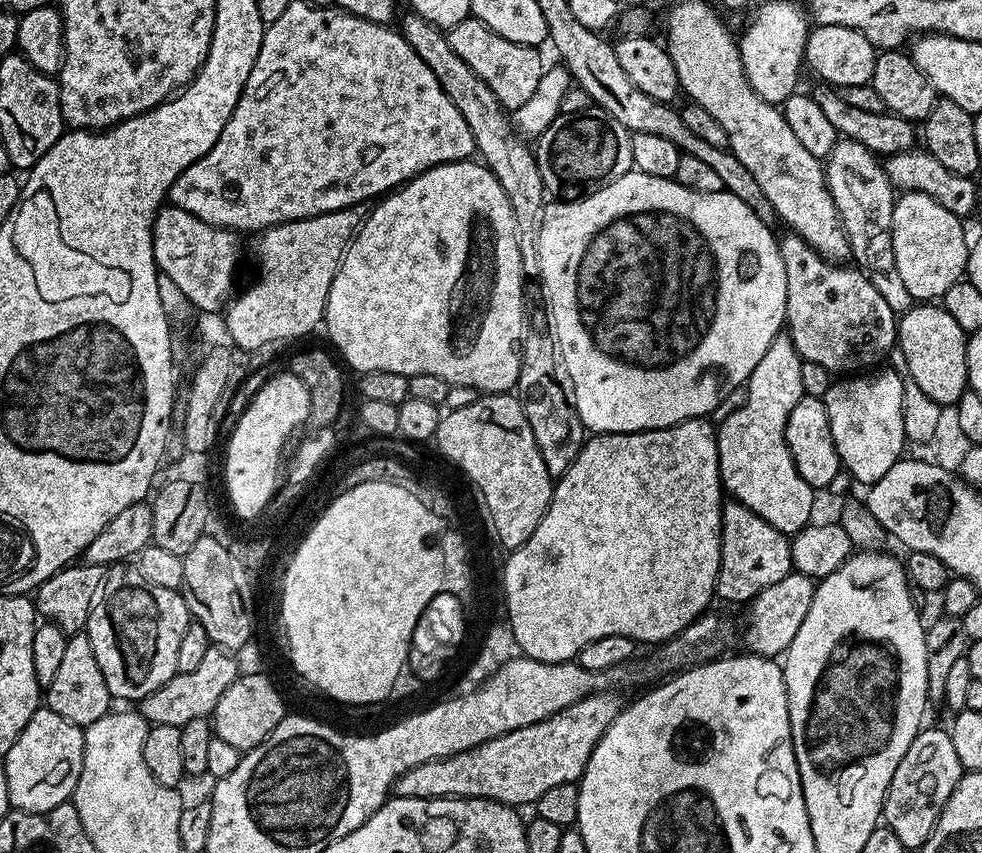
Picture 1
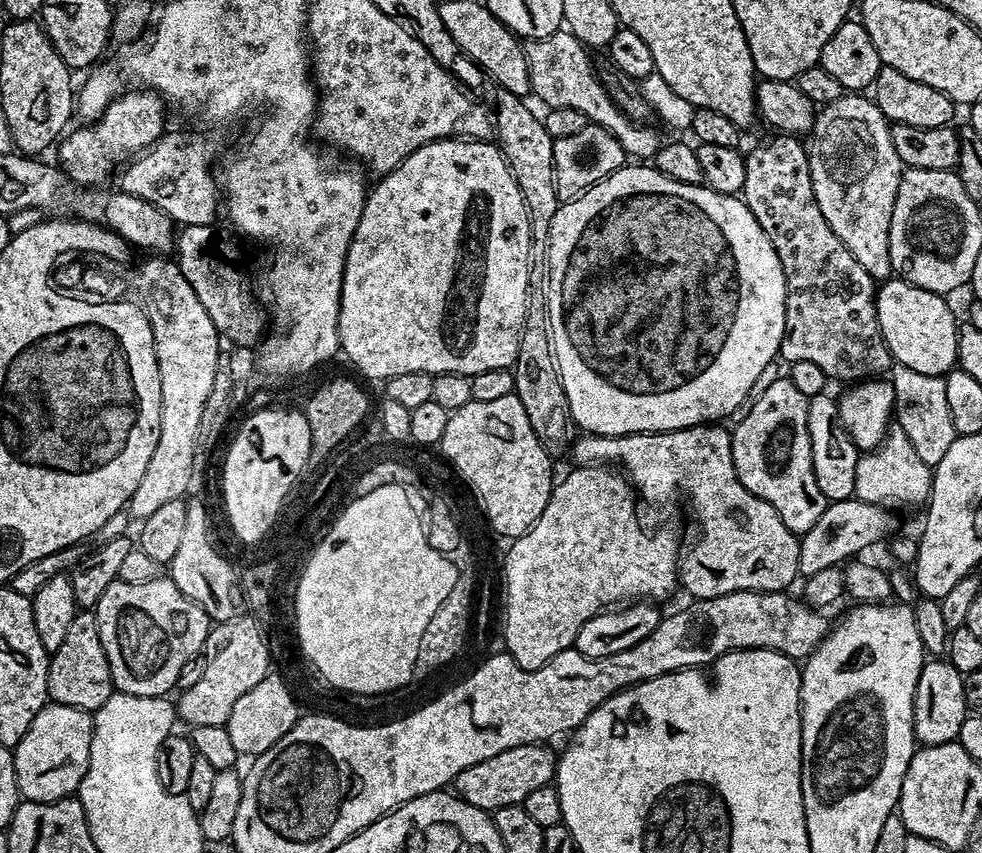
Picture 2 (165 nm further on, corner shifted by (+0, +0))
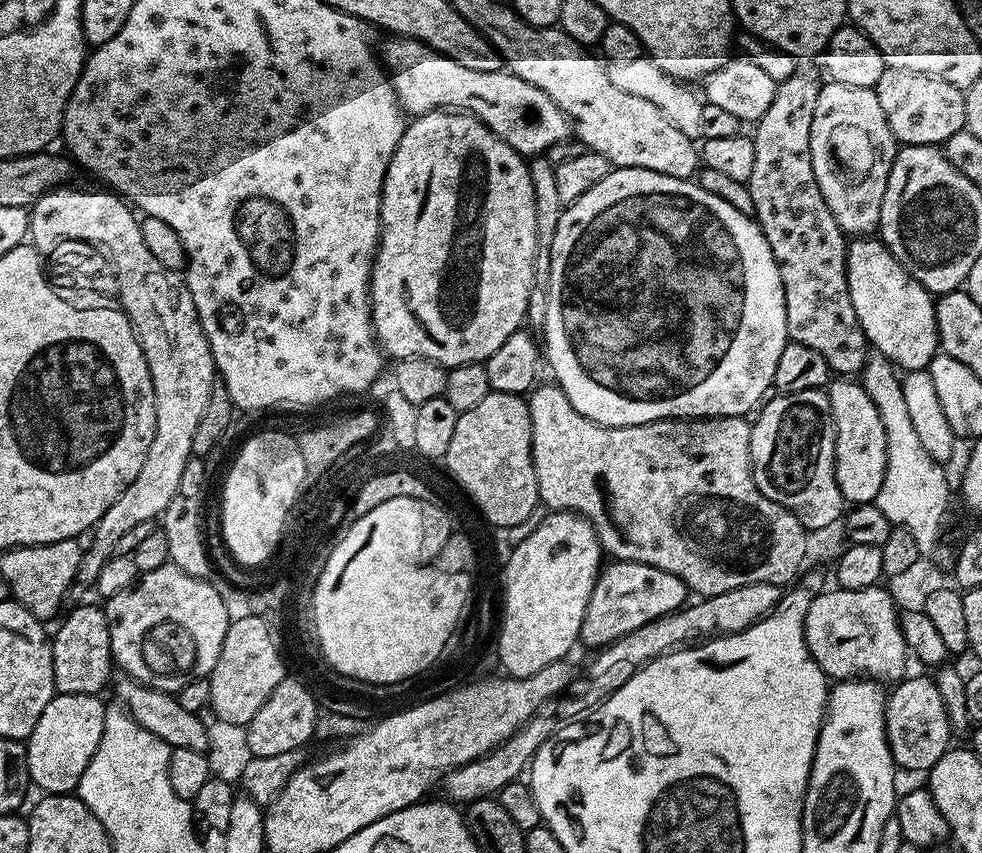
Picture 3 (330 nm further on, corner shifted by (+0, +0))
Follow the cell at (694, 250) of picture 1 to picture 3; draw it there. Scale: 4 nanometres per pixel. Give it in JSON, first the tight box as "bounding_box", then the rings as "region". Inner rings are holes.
{"bounding_box":[542,167,790,428],"region":[[[613,167],[598,186],[590,186],[590,190],[567,205],[558,218],[554,246],[550,246],[550,282],[542,331],[547,367],[548,364],[552,367],[555,383],[560,385],[566,398],[570,398],[574,410],[594,422],[615,428],[677,418],[747,417],[769,395],[774,370],[778,370],[778,358],[782,358],[782,350],[790,343],[782,278],[770,242],[766,242],[755,219],[742,214],[742,210],[734,210],[730,202],[722,202],[718,194],[702,190],[699,183],[641,168]]]}

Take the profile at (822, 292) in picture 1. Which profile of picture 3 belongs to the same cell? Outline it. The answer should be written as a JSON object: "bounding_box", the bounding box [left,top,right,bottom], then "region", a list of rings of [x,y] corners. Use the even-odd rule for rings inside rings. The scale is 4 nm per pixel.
{"bounding_box":[747,66,870,378],"region":[[[804,66],[797,67],[796,72],[786,78],[786,82],[776,86],[774,102],[770,102],[766,114],[762,114],[762,118],[754,124],[754,171],[750,173],[747,186],[750,198],[754,198],[754,219],[759,224],[766,242],[770,242],[770,250],[782,278],[789,341],[810,346],[810,350],[826,358],[833,373],[852,378],[862,372],[870,345],[858,322],[858,314],[854,314],[854,302],[850,302],[849,241],[838,222],[834,222],[834,214],[830,214],[830,206],[826,206],[822,190],[818,190],[818,178],[814,178],[814,162],[810,162],[810,122],[814,122],[814,106],[818,103],[822,83],[821,73],[817,72]]]}

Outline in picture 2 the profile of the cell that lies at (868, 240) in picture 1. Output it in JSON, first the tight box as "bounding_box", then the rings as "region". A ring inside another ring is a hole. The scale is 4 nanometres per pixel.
{"bounding_box":[806,94,902,281],"region":[[[845,94],[817,111],[810,139],[806,144],[810,178],[830,230],[842,238],[842,246],[854,254],[873,281],[889,279],[893,275],[890,218],[902,171],[898,150],[894,150],[890,138],[890,122],[878,110],[875,99],[864,94]]]}

